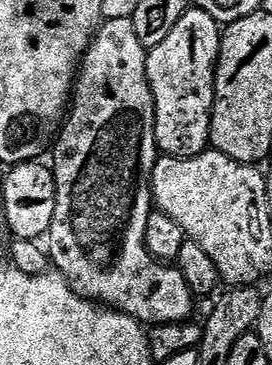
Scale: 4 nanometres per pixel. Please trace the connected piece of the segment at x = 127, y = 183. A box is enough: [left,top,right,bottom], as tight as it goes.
[47,17,195,327]

